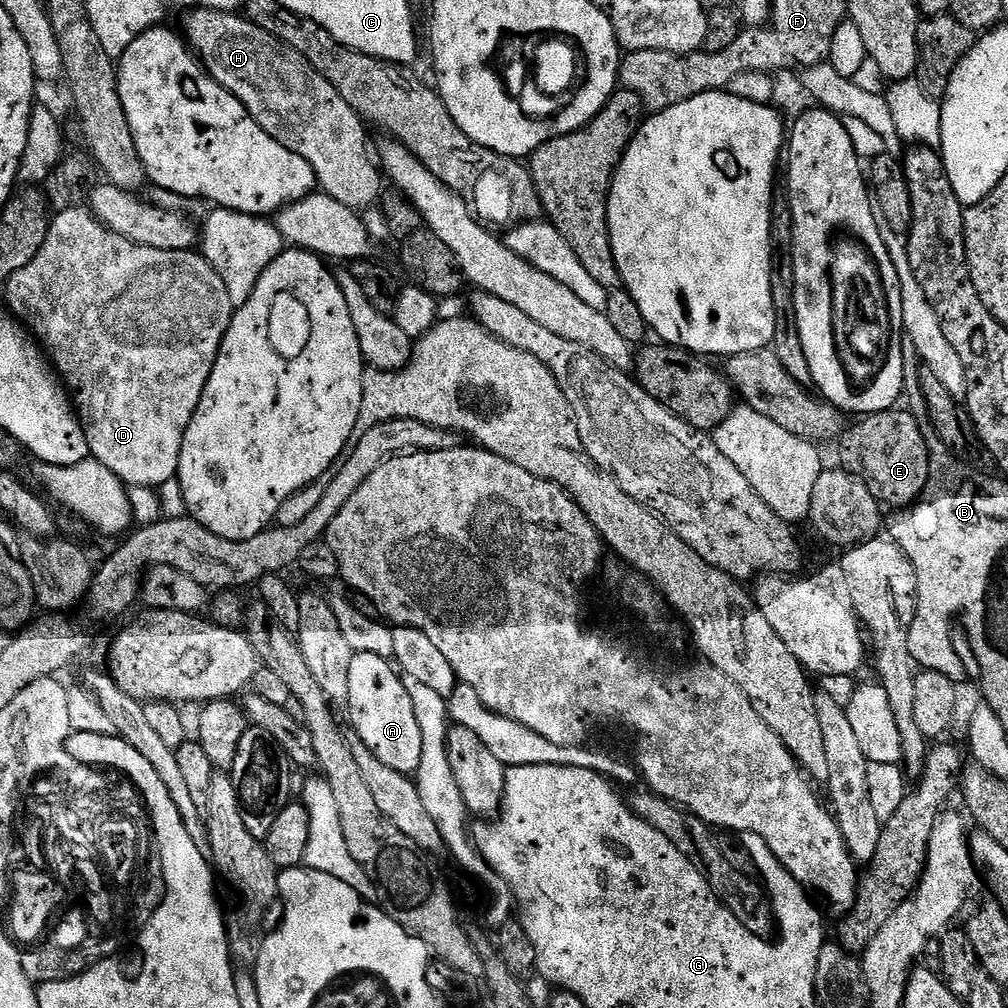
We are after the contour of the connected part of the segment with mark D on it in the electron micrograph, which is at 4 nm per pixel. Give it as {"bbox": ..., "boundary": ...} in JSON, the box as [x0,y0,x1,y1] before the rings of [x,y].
{"bbox":[6,207,234,490],"boundary":[[[68,207],[72,208],[58,213],[57,216],[55,213],[51,217],[46,242],[42,242],[42,250],[34,254],[34,262],[22,266],[18,274],[14,274],[6,281],[6,288],[8,288],[6,307],[13,317],[35,337],[53,369],[58,373],[76,409],[76,415],[80,417],[80,425],[86,434],[91,459],[106,466],[119,480],[124,481],[125,485],[156,490],[161,484],[177,479],[180,471],[184,432],[190,426],[190,418],[202,398],[202,390],[206,390],[206,382],[214,370],[218,350],[222,346],[224,335],[232,321],[234,305],[228,293],[228,284],[222,282],[214,266],[210,266],[208,259],[199,251],[171,252],[135,244],[128,238],[122,238],[122,234],[114,234],[114,230],[110,230],[101,220],[97,220],[87,207]]]}

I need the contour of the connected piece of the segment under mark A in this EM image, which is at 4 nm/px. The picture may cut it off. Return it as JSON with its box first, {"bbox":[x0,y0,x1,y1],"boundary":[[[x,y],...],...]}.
{"bbox":[346,654,422,774],"boundary":[[[378,654],[353,655],[350,662],[350,694],[346,705],[355,739],[362,741],[390,770],[415,774],[422,761],[422,735],[406,694],[401,673]]]}

